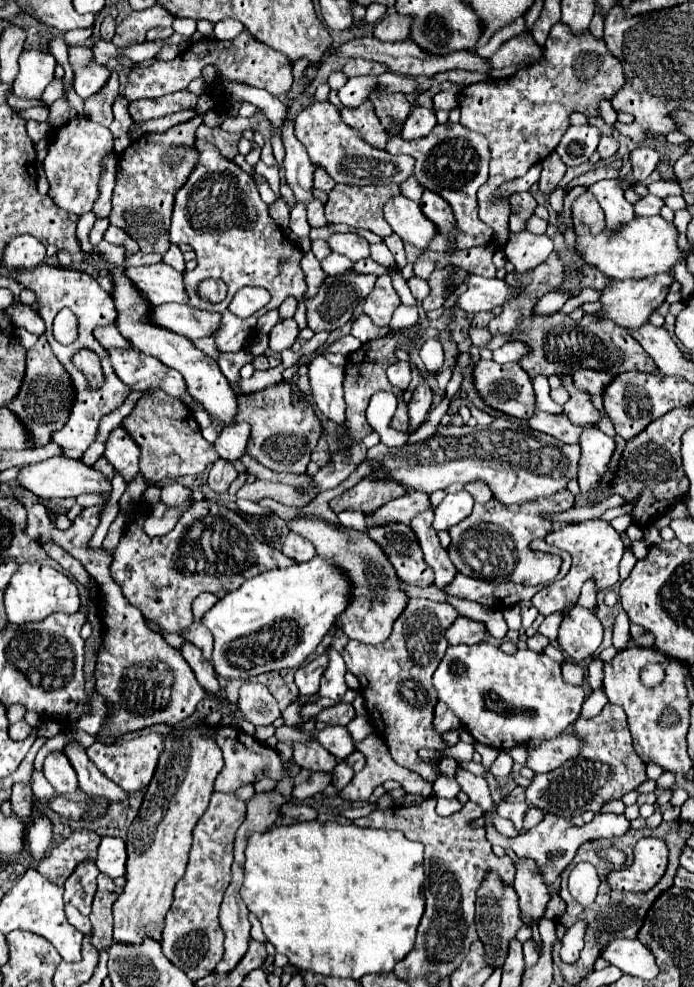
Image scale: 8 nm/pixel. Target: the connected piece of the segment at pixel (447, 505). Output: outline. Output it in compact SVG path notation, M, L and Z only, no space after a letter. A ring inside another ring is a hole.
M459 491L455 495L447 495L439 507L435 507L435 521L433 527L437 531L449 529L469 517L473 509L473 497L467 491Z

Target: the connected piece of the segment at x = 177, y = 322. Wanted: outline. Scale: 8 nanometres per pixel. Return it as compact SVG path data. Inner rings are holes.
M161 305L151 309L151 319L165 329L189 337L191 341L211 337L221 325L221 315L213 311L201 311L191 305Z

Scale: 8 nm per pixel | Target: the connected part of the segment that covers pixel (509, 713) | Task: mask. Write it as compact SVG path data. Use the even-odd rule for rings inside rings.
M489 641L449 647L433 675L433 683L439 701L449 705L473 739L499 751L533 739L545 743L563 735L579 717L585 701L583 687L565 683L561 663L545 653L519 649L515 655L505 655Z

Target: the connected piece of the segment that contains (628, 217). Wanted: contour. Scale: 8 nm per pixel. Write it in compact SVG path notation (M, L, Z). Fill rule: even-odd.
M603 179L597 181L589 187L589 191L597 197L601 209L605 211L605 221L607 221L607 231L619 231L623 225L635 219L633 205L625 201L623 191L619 189L619 179Z

